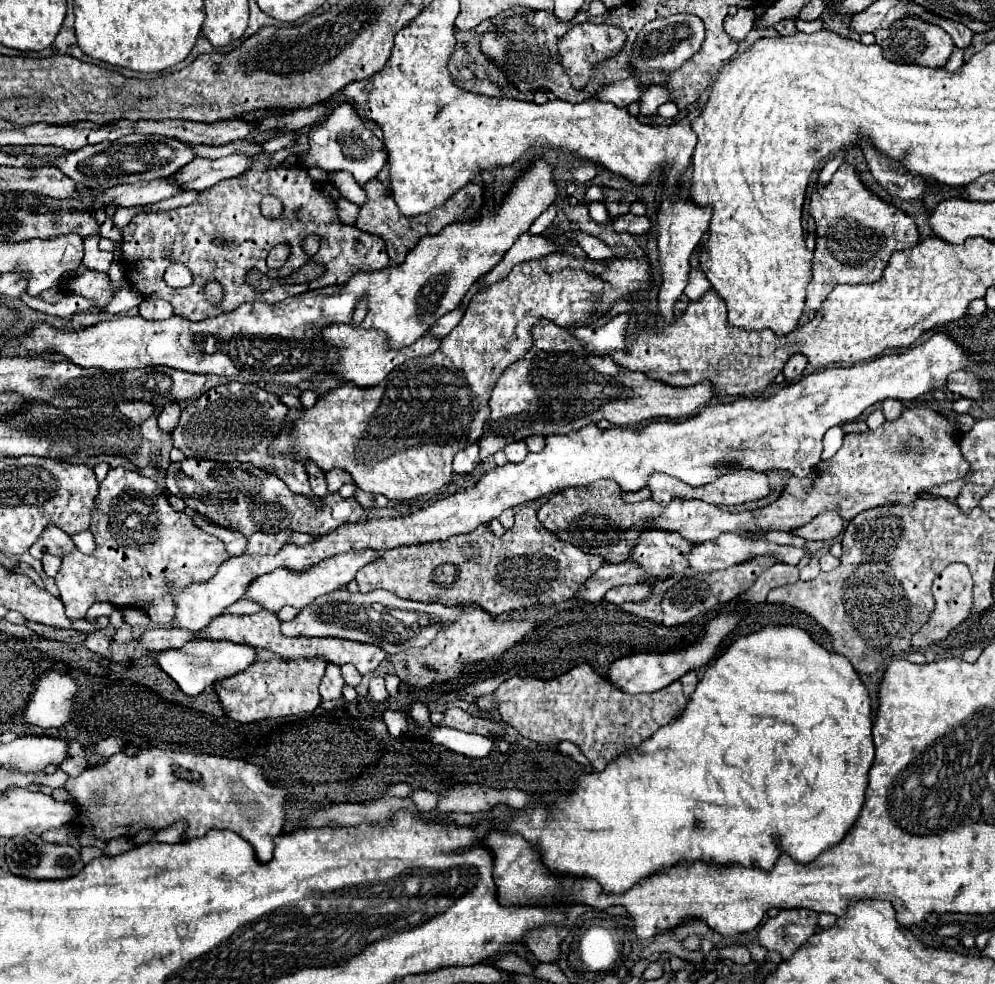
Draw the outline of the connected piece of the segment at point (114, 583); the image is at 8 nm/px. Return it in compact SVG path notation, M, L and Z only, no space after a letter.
M125 467L109 469L109 475L99 485L95 509L97 519L95 523L91 523L91 533L97 543L95 553L81 555L73 551L63 555L61 569L55 575L55 585L59 587L59 597L69 619L85 619L85 611L93 603L111 603L121 607L139 607L149 615L153 623L171 625L175 619L175 603L169 589L185 589L191 583L205 583L217 573L219 565L229 559L229 553L221 539L195 527L191 515L175 511L159 485L139 471L131 471Z

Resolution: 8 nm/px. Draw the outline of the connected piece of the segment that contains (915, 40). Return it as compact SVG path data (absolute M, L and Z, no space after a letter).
M919 17L897 19L895 23L891 23L891 27L875 31L875 39L877 45L883 49L885 59L895 63L917 63L925 67L943 67L955 49L953 39L941 27L931 25Z

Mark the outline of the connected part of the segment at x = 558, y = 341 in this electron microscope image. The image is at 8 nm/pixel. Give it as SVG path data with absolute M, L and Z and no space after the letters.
M549 321L539 323L535 327L535 347L515 365L507 367L491 393L491 417L479 441L479 463L485 463L507 443L521 441L531 433L545 437L563 435L563 431L579 431L601 419L621 427L637 427L653 417L687 419L711 399L711 393L713 389L707 381L693 387L671 387L647 379L643 373L621 369L609 355L591 353L569 329Z

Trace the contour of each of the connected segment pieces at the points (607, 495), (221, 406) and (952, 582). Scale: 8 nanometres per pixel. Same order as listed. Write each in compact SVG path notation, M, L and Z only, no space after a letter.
M599 479L589 487L563 489L539 509L539 523L547 531L559 535L559 539L579 547L585 553L601 555L607 563L623 563L629 559L627 555L631 555L639 535L647 531L655 517L661 515L663 507L651 499L641 503L625 503L621 495L621 487L609 479Z
M225 383L209 389L199 399L189 403L177 429L173 431L173 445L185 453L185 457L213 459L213 461L249 461L263 471L269 471L283 479L287 487L295 493L313 495L307 479L307 471L301 463L291 457L269 457L267 449L281 429L281 421L287 415L287 407L277 399L277 395L259 389L257 385Z
M951 563L949 567L945 567L935 583L933 583L933 595L935 595L935 611L931 615L931 619L911 637L911 645L913 647L927 647L935 641L941 641L947 637L947 633L957 627L961 621L965 621L971 613L971 607L973 607L973 579L967 571L967 567L963 563Z

